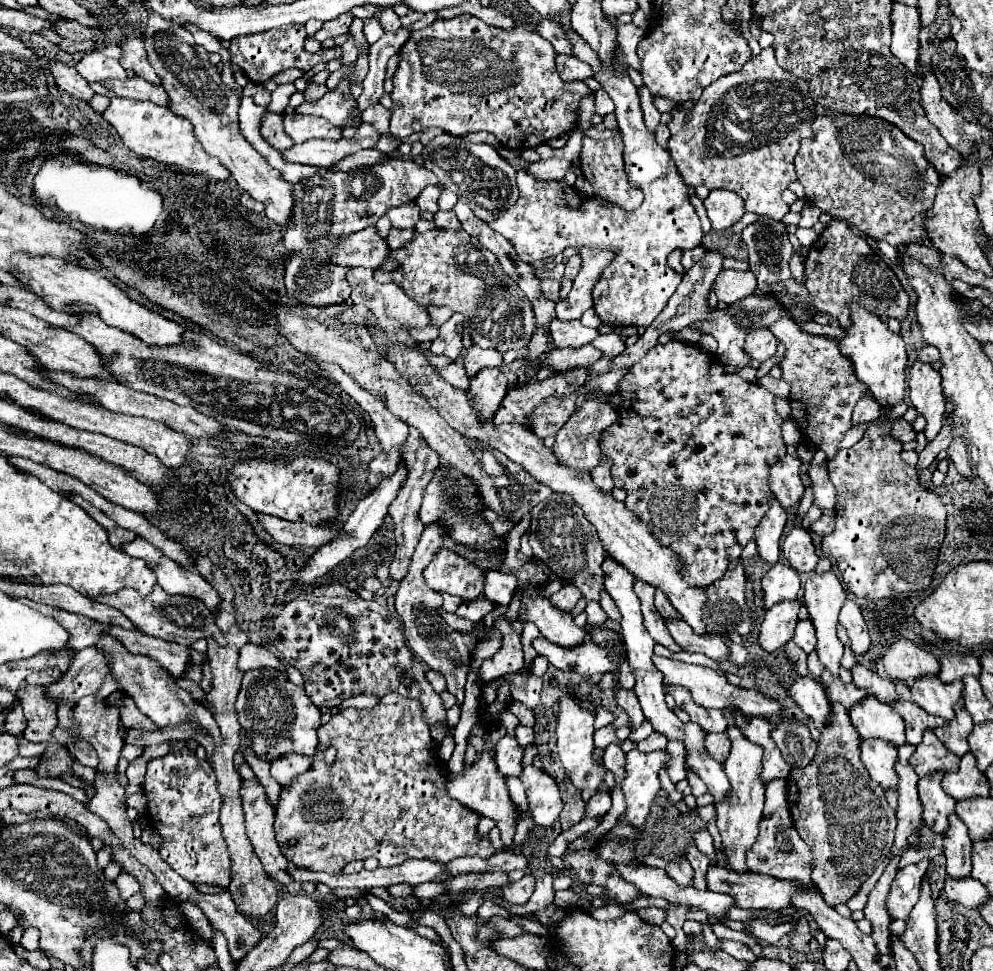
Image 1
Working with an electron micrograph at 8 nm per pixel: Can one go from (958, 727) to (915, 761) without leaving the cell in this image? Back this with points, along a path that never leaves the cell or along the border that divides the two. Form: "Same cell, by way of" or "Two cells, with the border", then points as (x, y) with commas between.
Two cells, with the border (933, 730), (936, 737), (946, 746), (946, 749), (961, 758)

